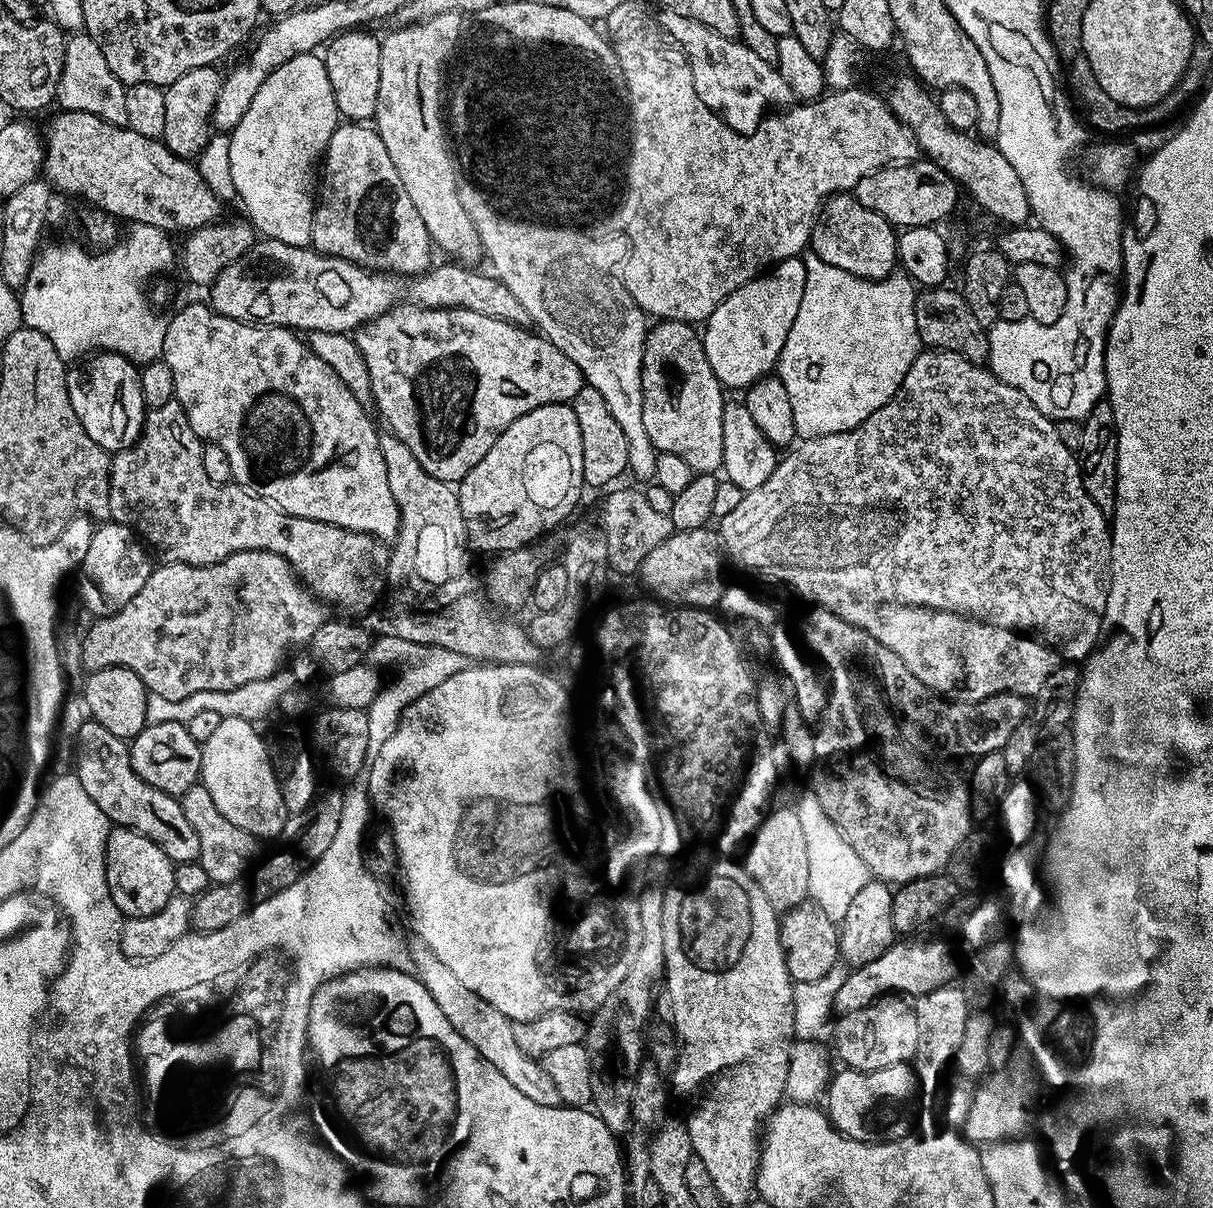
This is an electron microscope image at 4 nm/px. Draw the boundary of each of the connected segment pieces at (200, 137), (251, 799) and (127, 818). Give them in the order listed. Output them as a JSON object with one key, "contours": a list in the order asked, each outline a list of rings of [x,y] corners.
{"contours":[[[[219,67],[195,68],[182,78],[178,78],[173,84],[164,88],[166,94],[166,130],[162,137],[164,145],[176,156],[183,160],[192,160],[199,157],[200,151],[208,145],[214,135],[212,115],[214,106],[218,102],[222,72]]],[[[241,717],[224,718],[201,747],[199,783],[210,790],[210,798],[214,798],[214,806],[218,806],[222,818],[227,818],[229,822],[234,822],[234,826],[257,838],[276,838],[279,837],[286,819],[280,793],[281,781],[276,769],[272,767],[265,737],[260,737],[256,728],[253,721]]],[[[88,718],[85,721],[76,732],[74,771],[86,794],[90,794],[90,799],[102,809],[102,814],[106,814],[113,825],[132,828],[150,838],[150,842],[154,842],[162,854],[171,858],[173,865],[199,860],[198,834],[194,834],[186,814],[182,814],[179,799],[136,776],[128,753],[129,741],[118,738],[118,734],[110,734],[110,730],[106,730],[106,726],[97,720]]]]}

